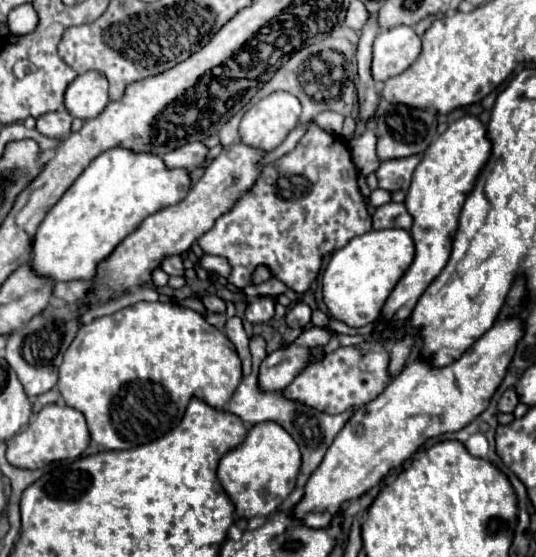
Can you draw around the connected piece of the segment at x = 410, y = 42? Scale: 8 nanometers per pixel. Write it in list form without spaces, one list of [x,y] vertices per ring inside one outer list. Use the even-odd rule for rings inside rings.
[[[399,25],[393,29],[383,29],[373,43],[373,79],[387,81],[403,73],[421,53],[421,39],[413,27]]]

